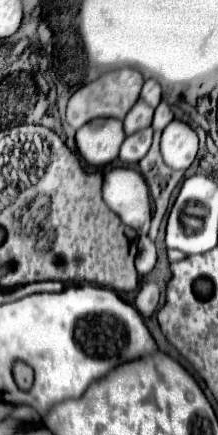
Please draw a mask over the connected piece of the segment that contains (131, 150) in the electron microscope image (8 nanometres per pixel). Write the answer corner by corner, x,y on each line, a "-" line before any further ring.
145,128
141,132
135,132
133,136
127,136
123,146
121,146
121,162
125,164
137,164
151,148
151,136
153,136
153,130
151,128

